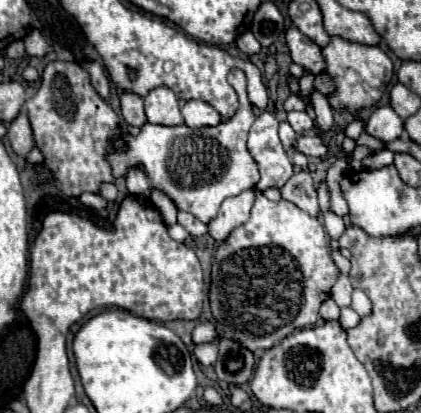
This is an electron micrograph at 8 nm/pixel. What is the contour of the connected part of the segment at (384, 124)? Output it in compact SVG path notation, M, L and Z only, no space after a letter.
M390 105L378 107L366 121L366 133L370 133L372 137L376 137L384 143L398 139L402 135L402 131L404 131L404 121Z

